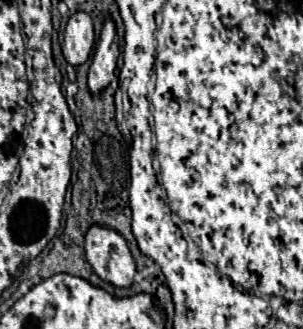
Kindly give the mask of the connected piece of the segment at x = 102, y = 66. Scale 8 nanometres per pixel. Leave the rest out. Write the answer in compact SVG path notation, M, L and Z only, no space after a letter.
M106 22L102 28L100 42L96 46L90 72L88 72L88 90L98 96L104 88L110 86L116 70L116 60L118 60L118 38L112 22Z

